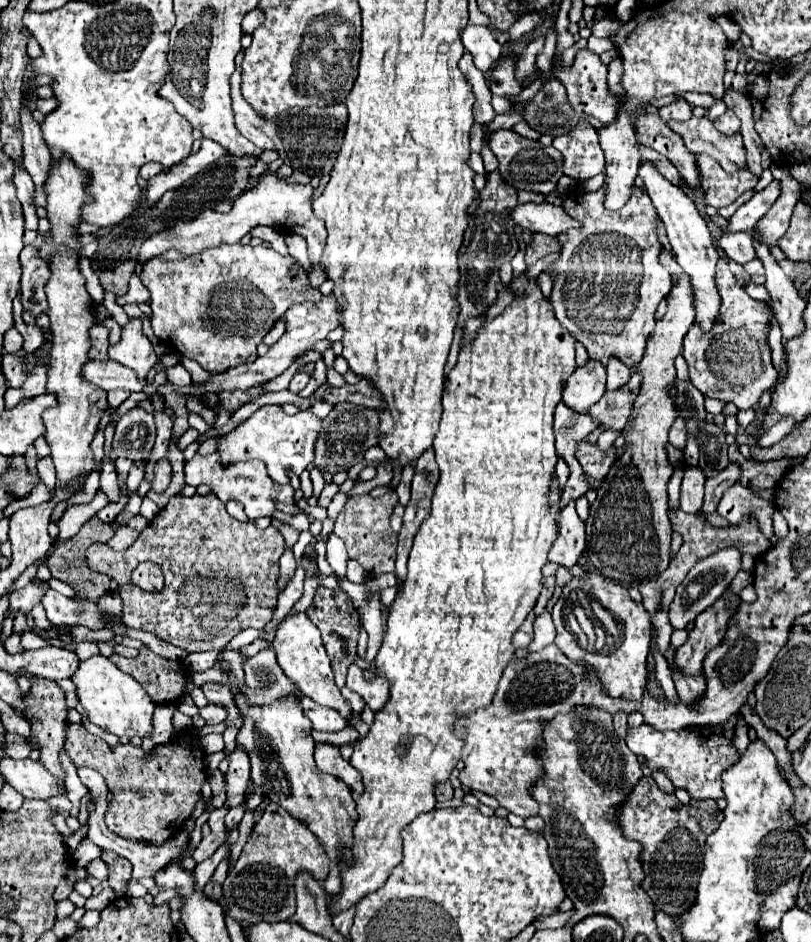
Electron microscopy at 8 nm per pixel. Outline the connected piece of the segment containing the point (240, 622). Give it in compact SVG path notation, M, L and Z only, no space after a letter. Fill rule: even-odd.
M207 493L193 497L171 497L167 507L161 509L161 513L145 531L141 531L141 535L129 549L115 551L107 543L93 543L87 549L85 557L93 571L105 573L119 583L119 595L123 599L121 619L127 627L149 631L159 639L183 647L185 651L221 651L239 631L247 627L263 629L271 621L279 595L275 581L279 575L279 557L283 549L285 539L275 527L259 529L251 521L241 523L227 513L225 503L221 503L215 493ZM141 561L157 563L163 569L165 587L161 591L147 593L139 587L129 585L129 575Z

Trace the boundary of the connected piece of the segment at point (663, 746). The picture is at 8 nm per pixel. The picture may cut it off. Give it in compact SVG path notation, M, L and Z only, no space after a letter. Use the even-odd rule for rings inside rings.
M731 717L727 723L717 727L689 727L681 731L655 731L649 725L641 725L637 729L629 729L627 747L635 755L643 755L651 769L663 767L667 777L675 787L683 787L689 791L691 799L719 799L723 797L721 773L729 769L739 753L733 747L733 727L737 717ZM703 737L703 741L701 741Z

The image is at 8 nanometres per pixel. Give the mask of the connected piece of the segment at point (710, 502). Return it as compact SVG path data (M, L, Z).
M729 465L723 471L719 471L719 475L707 479L707 483L705 483L705 501L703 501L703 507L699 509L699 515L715 513L723 493L739 479L739 473L741 471L739 471L737 465Z

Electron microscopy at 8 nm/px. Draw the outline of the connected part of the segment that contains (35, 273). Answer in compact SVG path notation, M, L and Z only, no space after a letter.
M25 247L21 251L21 303L23 309L33 317L39 317L49 311L49 303L45 301L45 281L49 279L49 263L47 259L37 257L37 247Z

